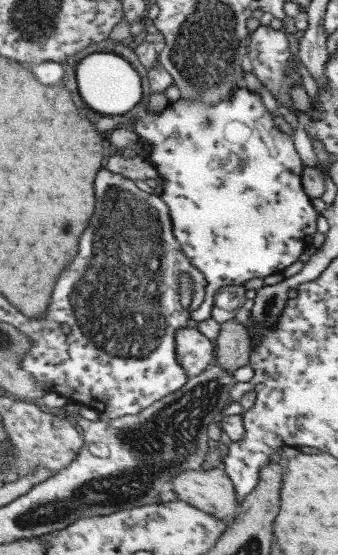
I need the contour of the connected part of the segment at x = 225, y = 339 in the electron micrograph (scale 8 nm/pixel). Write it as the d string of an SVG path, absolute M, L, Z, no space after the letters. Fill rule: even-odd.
M235 318L224 322L216 343L216 364L230 372L250 364L252 340L248 328L242 322Z

